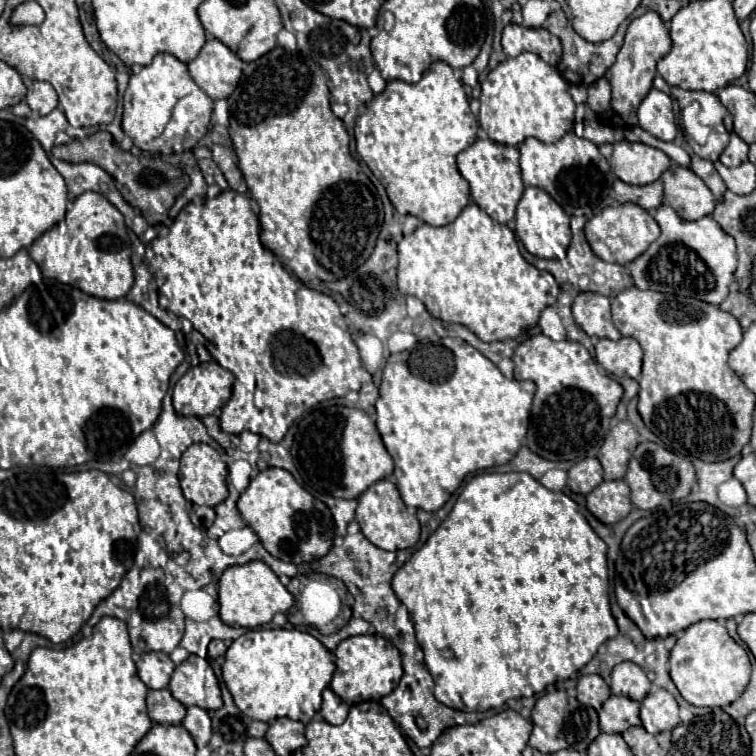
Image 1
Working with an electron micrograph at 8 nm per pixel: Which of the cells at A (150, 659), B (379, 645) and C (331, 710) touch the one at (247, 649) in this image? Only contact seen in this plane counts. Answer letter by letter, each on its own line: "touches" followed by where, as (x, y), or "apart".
A: apart
B: touches (334, 670)
C: touches (321, 699)

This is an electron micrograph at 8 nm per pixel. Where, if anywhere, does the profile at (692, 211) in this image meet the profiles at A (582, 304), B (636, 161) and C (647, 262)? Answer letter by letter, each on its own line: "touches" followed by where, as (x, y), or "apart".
A: apart
B: touches (664, 170)
C: touches (682, 217)

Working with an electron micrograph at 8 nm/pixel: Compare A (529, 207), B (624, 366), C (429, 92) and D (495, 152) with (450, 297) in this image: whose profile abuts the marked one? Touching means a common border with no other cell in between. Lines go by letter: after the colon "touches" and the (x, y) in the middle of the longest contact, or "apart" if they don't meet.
A: touches (515, 234)
B: apart
C: touches (446, 207)
D: touches (487, 213)

